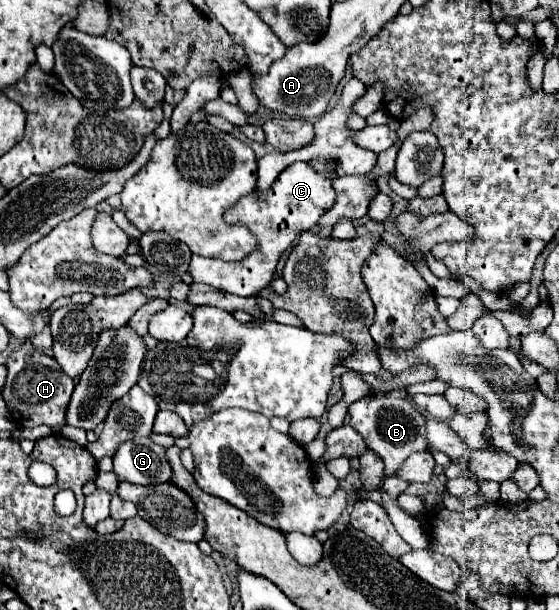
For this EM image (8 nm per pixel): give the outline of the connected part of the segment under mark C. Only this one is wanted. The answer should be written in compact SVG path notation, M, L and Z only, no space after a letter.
M292 163L286 167L278 179L272 183L272 187L266 193L252 191L250 195L244 195L234 207L226 211L226 223L228 225L244 225L256 235L256 251L252 251L242 261L222 261L222 259L210 259L202 255L192 255L192 265L188 273L192 275L194 283L204 283L214 289L252 297L258 295L260 289L270 285L272 273L276 271L278 259L284 249L288 249L302 231L310 231L316 227L318 219L334 205L334 189L330 177L314 171L308 163Z

